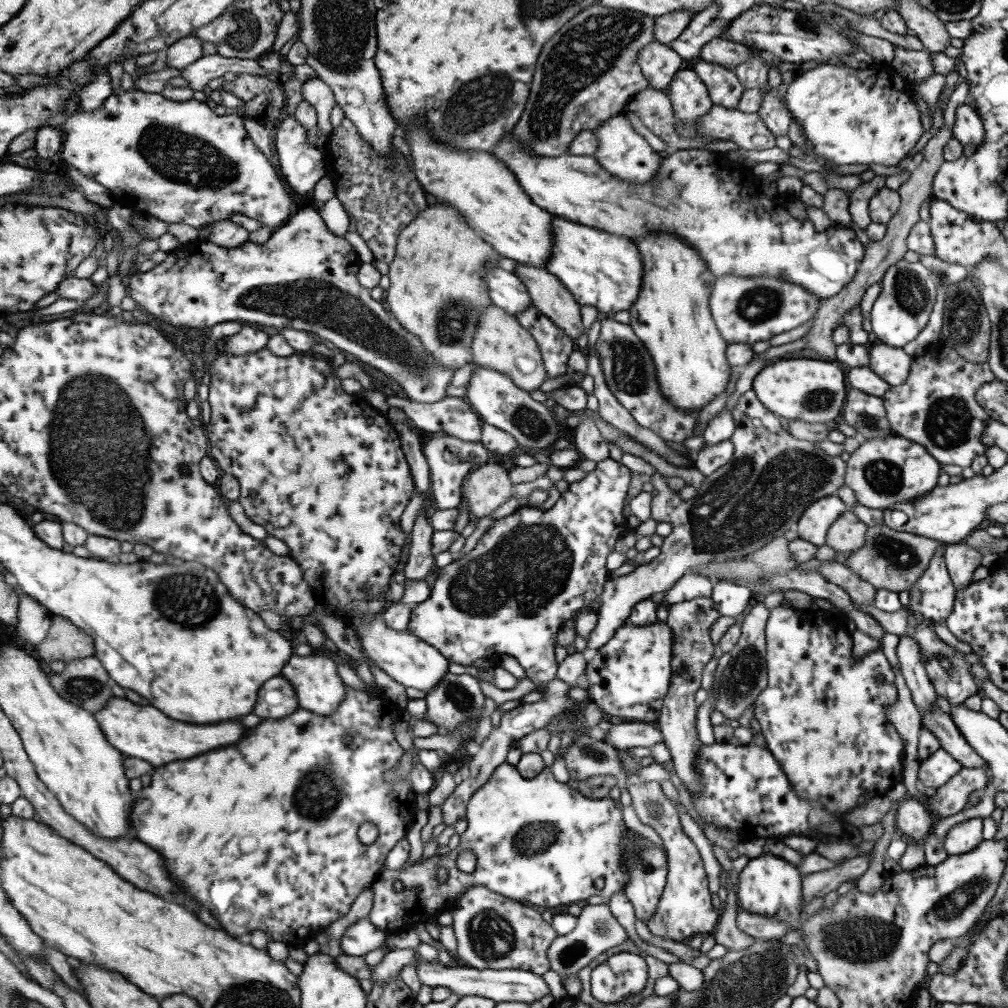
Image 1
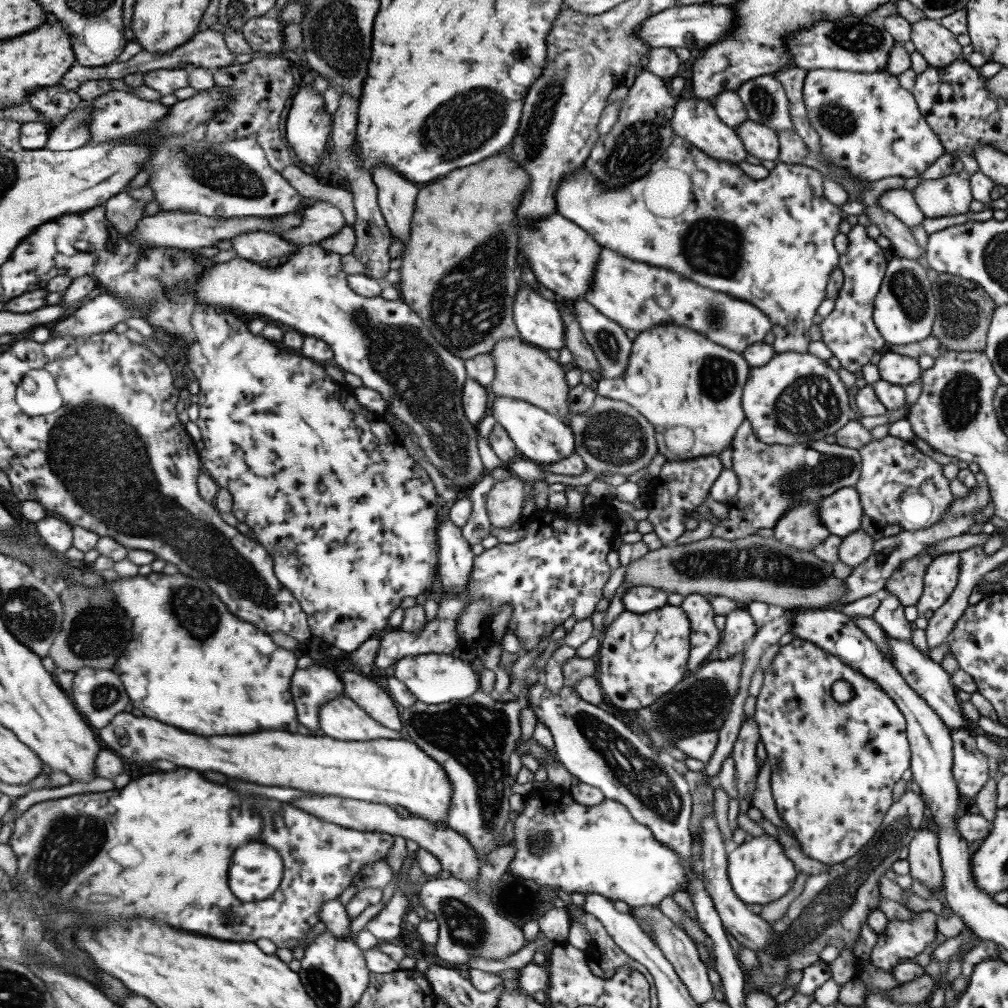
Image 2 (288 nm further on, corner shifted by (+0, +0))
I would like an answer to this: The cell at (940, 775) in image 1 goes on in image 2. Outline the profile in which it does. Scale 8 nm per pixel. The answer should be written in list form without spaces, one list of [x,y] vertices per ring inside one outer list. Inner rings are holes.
[[[951,730],[951,742],[953,742],[951,776],[955,780],[957,792],[973,802],[975,794],[979,794],[981,788],[987,784],[987,772],[991,770],[991,766],[987,764],[987,758],[977,750],[975,738],[969,732]]]

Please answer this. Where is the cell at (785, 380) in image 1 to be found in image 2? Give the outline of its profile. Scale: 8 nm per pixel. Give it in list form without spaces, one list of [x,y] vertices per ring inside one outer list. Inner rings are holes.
[[[809,352],[775,354],[765,366],[751,368],[747,382],[743,384],[741,410],[751,422],[751,430],[759,442],[769,446],[821,442],[825,436],[833,436],[841,426],[855,418],[849,408],[847,390],[837,372]]]

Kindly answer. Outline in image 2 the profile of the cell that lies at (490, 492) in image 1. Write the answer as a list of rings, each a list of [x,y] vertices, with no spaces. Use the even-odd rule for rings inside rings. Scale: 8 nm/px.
[[[511,476],[509,480],[497,482],[495,490],[491,490],[487,508],[493,522],[493,528],[509,528],[515,522],[523,522],[523,502],[525,502],[525,480]]]

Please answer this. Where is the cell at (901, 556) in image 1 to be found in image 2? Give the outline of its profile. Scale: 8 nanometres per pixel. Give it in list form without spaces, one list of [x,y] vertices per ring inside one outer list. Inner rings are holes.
[[[913,556],[889,576],[883,590],[895,594],[903,606],[915,606],[923,594],[925,570],[927,566],[921,564],[919,556]]]

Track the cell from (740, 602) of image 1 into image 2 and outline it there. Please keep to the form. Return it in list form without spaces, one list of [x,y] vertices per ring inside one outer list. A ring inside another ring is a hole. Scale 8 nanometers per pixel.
[[[737,606],[733,612],[725,616],[725,630],[721,632],[721,644],[715,648],[715,658],[727,660],[735,654],[743,652],[743,644],[757,634],[753,620],[745,606]]]

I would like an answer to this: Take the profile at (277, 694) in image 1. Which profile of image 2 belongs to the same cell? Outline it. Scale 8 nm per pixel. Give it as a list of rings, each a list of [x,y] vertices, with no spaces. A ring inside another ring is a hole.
[[[325,666],[297,670],[291,692],[299,708],[299,720],[307,730],[321,730],[321,710],[345,692],[345,682]]]

